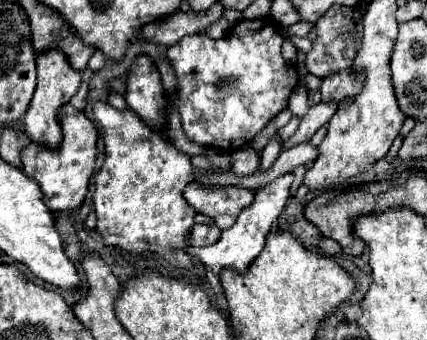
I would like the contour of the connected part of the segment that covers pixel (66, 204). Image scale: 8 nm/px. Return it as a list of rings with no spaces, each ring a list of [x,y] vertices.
[[[70,103],[62,107],[60,111],[60,123],[64,141],[60,149],[48,151],[46,147],[40,147],[38,143],[30,143],[22,151],[22,171],[36,179],[44,193],[44,203],[50,207],[50,211],[76,211],[88,193],[90,177],[96,167],[96,141],[98,141],[98,129],[96,125],[76,107]]]

